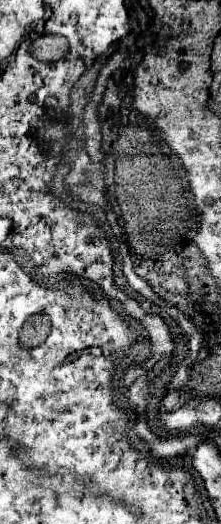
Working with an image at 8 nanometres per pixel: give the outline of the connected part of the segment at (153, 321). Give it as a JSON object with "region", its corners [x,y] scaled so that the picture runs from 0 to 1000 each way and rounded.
{"region":[[[661,597],[643,603],[638,615],[670,634],[697,679],[774,677],[792,666],[792,656],[742,613],[715,601]]]}

